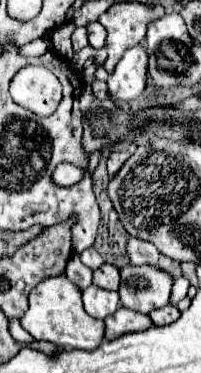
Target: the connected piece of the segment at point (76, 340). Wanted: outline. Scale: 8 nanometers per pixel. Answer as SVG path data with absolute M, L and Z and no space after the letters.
M65 275L43 279L29 293L29 309L21 317L21 327L33 337L59 345L61 349L95 349L101 345L105 335L105 323L87 315L81 303L81 289L71 283Z

